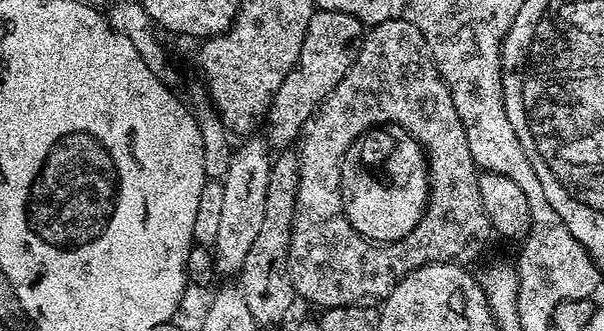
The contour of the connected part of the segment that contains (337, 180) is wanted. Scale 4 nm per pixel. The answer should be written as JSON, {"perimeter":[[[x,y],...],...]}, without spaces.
{"perimeter":[[[409,17],[375,23],[364,32],[361,48],[357,50],[351,69],[347,69],[343,81],[339,81],[332,93],[317,106],[317,112],[307,121],[299,141],[297,151],[305,151],[305,157],[297,156],[299,173],[293,206],[293,228],[289,238],[289,276],[294,292],[300,298],[302,295],[307,302],[315,303],[320,309],[383,301],[391,293],[391,289],[395,289],[395,285],[399,285],[399,281],[407,277],[407,273],[428,263],[469,265],[484,249],[485,242],[492,234],[492,223],[483,208],[478,173],[473,179],[469,179],[469,183],[465,183],[465,187],[469,187],[469,199],[465,199],[465,203],[449,199],[449,183],[437,183],[437,199],[429,199],[433,203],[433,215],[423,213],[419,225],[415,225],[415,229],[411,229],[407,237],[394,243],[375,243],[371,239],[360,238],[345,216],[345,166],[350,147],[365,132],[382,126],[402,127],[422,147],[429,165],[429,176],[453,175],[453,171],[479,171],[467,145],[463,121],[459,121],[459,113],[455,113],[455,101],[451,101],[449,87],[437,72],[423,33],[419,33]]]}

